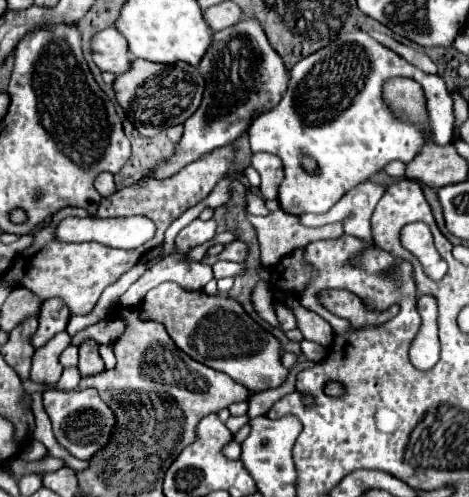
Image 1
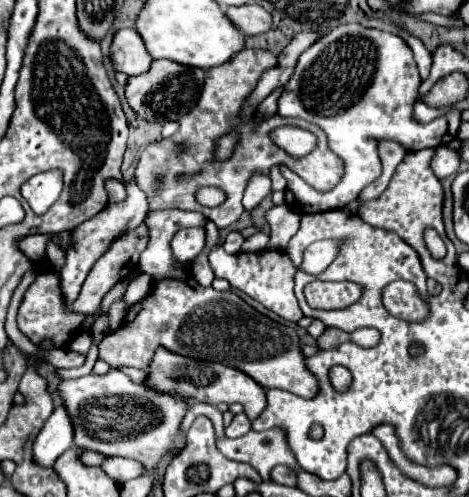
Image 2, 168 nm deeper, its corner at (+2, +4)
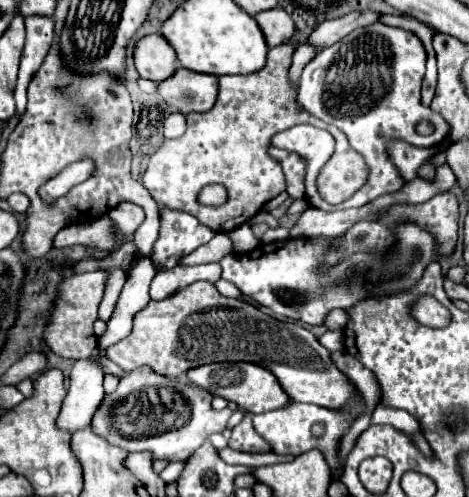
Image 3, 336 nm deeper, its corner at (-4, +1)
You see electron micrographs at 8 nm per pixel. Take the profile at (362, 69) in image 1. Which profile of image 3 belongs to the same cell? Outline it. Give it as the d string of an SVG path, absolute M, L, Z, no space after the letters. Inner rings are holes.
M374 23L370 27L362 27L362 29L356 29L356 31L348 33L338 43L334 43L330 47L324 47L304 67L302 77L300 77L298 103L306 111L316 115L318 119L322 119L326 123L332 123L340 131L344 131L348 135L352 147L364 155L364 159L368 163L368 169L370 169L368 183L352 199L348 199L340 205L326 203L320 197L318 189L316 189L316 179L306 179L306 199L310 201L312 207L318 207L322 211L340 211L340 209L348 209L348 207L362 207L362 205L374 201L380 195L400 191L404 187L404 179L398 175L398 169L394 167L394 163L386 155L386 143L390 139L400 139L400 141L406 141L406 143L416 145L416 147L432 147L436 143L442 143L444 137L449 136L450 126L442 116L431 108L420 105L420 85L422 85L422 79L424 79L424 69L426 69L426 51L424 51L422 41L410 31L404 31L404 29L398 29L398 27L388 27L388 25L382 25L382 23ZM422 119L428 119L432 123L432 127L434 127L432 135L418 135L416 133L416 125Z

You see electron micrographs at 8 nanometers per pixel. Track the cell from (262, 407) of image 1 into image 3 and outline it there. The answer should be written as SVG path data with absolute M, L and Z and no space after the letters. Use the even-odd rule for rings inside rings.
M140 367L120 379L118 391L106 395L94 413L92 427L110 443L124 447L128 453L150 451L154 459L186 459L190 457L212 433L222 433L232 410L212 409L212 393L188 381L170 379L154 373L150 367Z

